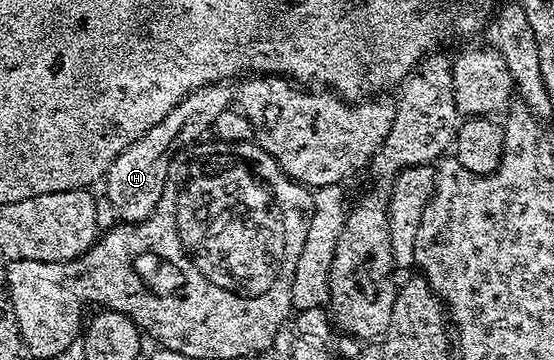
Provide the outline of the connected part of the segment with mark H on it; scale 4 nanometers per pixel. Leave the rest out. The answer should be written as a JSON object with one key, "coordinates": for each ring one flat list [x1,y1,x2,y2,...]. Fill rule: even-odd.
{"coordinates":[[229,83,208,85,187,95,151,131,147,131,143,139,127,147,127,151,114,159,104,175,103,186,118,222,140,223,149,218,151,211,155,211,155,203,159,203,163,195,163,183,173,154,200,142,212,130,218,115,223,115,223,111,234,104,232,88,234,86]]}

